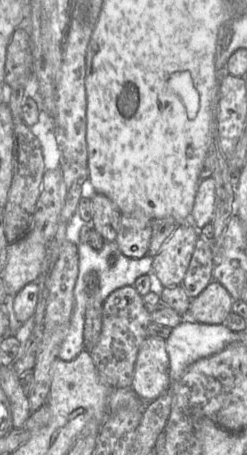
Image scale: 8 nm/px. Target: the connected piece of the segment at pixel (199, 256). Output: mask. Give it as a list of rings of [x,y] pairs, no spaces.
[[[198,238],[188,270],[181,285],[187,295],[197,297],[213,280],[213,255],[211,243]]]

